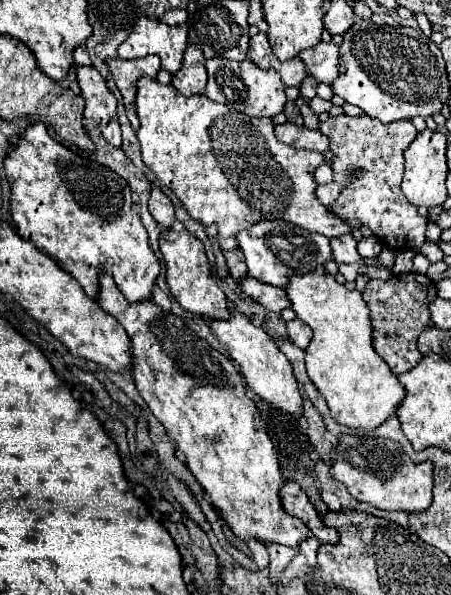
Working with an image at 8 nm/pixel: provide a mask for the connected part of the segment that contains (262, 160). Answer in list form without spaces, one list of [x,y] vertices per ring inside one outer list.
[[[141,77],[137,81],[135,105],[137,117],[141,121],[137,139],[141,143],[143,163],[165,187],[169,187],[179,197],[195,221],[201,221],[203,225],[217,223],[219,245],[223,251],[237,249],[235,233],[263,219],[283,219],[299,225],[301,229],[323,233],[329,239],[351,233],[351,227],[345,221],[333,217],[333,213],[315,197],[317,183],[313,181],[313,171],[323,163],[323,155],[279,143],[273,135],[275,125],[271,119],[255,119],[243,113],[235,113],[233,109],[227,109],[227,105],[211,101],[207,95],[185,97],[173,85],[163,85],[151,77]]]

